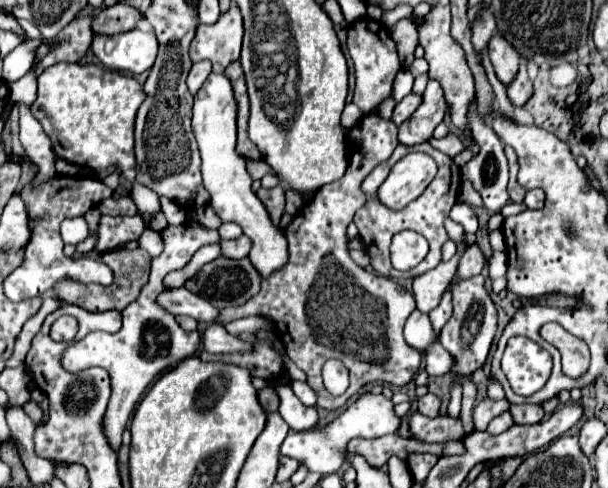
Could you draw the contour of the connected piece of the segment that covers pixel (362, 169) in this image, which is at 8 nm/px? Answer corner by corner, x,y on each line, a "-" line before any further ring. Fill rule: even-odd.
369,114
363,118
363,124
359,122
347,134
347,140
349,146
357,146
351,154
347,174
337,182
319,188
319,194
315,194
283,230
289,244
289,262
263,278
261,290
251,302
223,308
215,318
217,324
227,324
245,316
273,320
287,356
307,374
307,384
317,392
317,408
321,410
341,408
353,394
371,382
402,385
404,377
401,376
405,374
405,384
409,384
421,366
421,354
415,354
403,340
403,324
415,310
413,294
387,278
363,278
363,268
357,268
351,260
347,246
347,226
365,202
359,184
395,150
397,126
377,114
-
335,266
347,266
347,270
343,270
347,272
347,278
341,278
341,268
335,270
-
329,358
339,358
351,374
347,392
337,398
327,392
321,378
321,368

